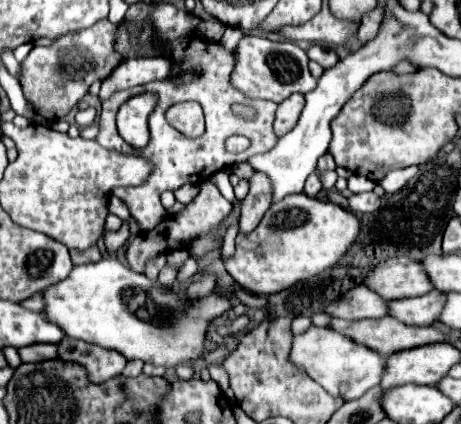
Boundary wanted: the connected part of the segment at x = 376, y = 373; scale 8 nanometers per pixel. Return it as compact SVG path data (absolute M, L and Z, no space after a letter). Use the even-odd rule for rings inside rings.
M310 326L304 334L294 336L290 358L296 366L304 368L306 374L328 394L342 400L356 400L364 396L372 386L380 384L386 370L386 360L380 356L380 352L368 348L366 344L358 344L350 336L344 336L332 328L318 326Z

